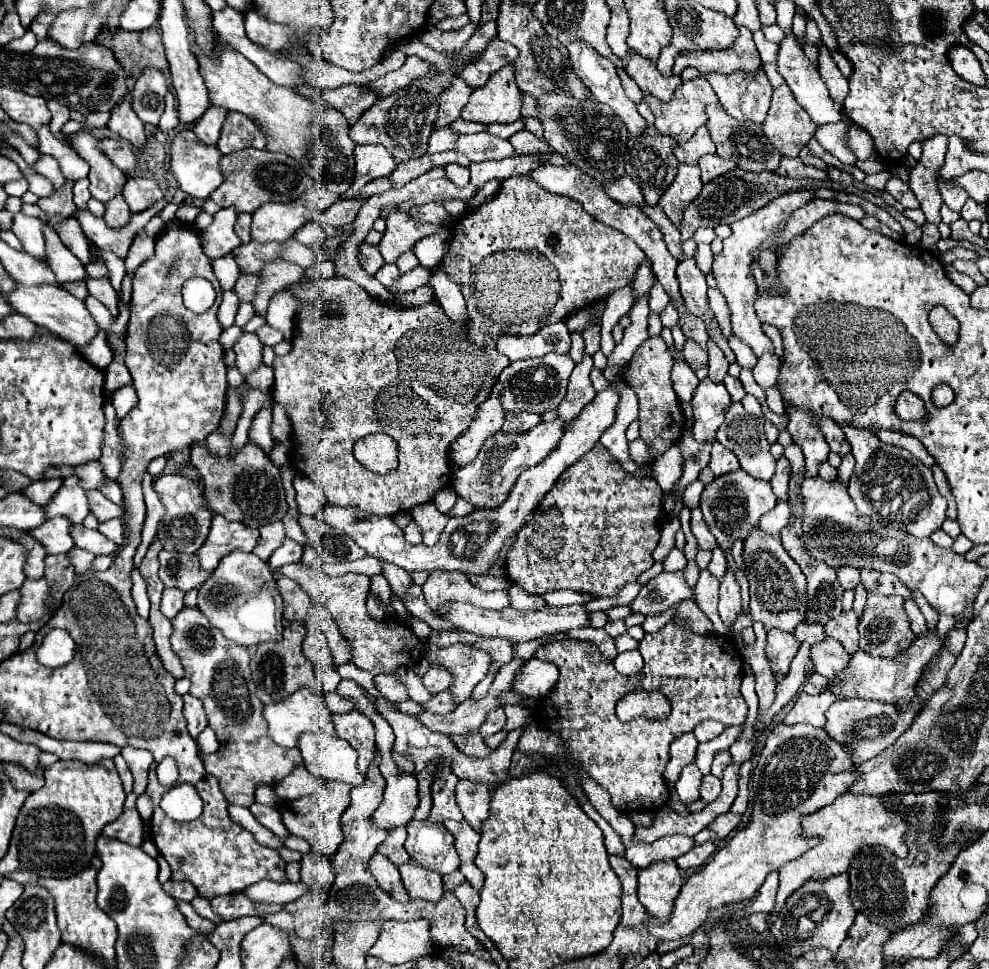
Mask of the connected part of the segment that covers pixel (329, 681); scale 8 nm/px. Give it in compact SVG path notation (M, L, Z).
M308 622L306 628L308 628L308 634L304 638L302 652L308 660L312 660L314 672L320 678L324 692L332 692L332 690L336 690L336 686L340 682L340 674L334 672L334 668L332 668L332 654L328 650L326 638L316 622Z

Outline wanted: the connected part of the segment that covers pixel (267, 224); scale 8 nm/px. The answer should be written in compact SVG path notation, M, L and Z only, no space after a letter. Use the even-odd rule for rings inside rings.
M316 184L302 198L298 198L298 200L294 200L290 204L272 204L272 202L270 204L264 204L264 206L260 206L260 210L256 210L252 214L250 236L256 242L286 242L288 238L294 236L294 232L298 228L302 228L310 220L316 220L320 212L328 210L338 200L340 200L338 194L332 194L328 188L324 188L324 184Z

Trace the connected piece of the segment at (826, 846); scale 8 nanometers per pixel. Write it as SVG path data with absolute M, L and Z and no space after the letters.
M848 792L848 794L842 794L840 798L836 798L836 802L828 804L812 814L806 814L802 818L804 836L820 838L820 844L780 868L780 886L776 892L776 906L768 914L768 928L772 924L772 918L776 918L776 914L780 914L786 898L792 892L796 892L800 886L804 886L804 882L808 882L812 878L820 880L820 878L828 878L834 874L844 874L846 868L850 866L852 856L862 846L880 844L880 846L890 848L896 856L904 858L908 854L908 848L904 844L906 822L900 812L894 812L888 808L890 806L886 806L886 798L882 798L882 796L862 796L862 794L854 796Z

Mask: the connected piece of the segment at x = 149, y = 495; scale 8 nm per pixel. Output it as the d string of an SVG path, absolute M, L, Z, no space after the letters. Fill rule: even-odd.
M148 472L142 480L142 490L144 490L144 500L146 500L146 520L144 520L144 528L142 528L142 544L138 546L136 556L134 556L134 566L138 566L142 562L152 538L156 536L156 528L158 528L158 522L164 512L160 496L154 490L154 478Z

